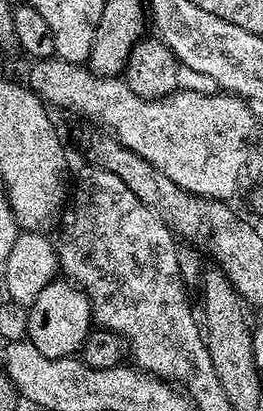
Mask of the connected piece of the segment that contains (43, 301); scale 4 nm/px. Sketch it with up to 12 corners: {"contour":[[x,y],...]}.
{"contour":[[55,279],[28,307],[26,337],[48,359],[92,332],[89,299]]}

